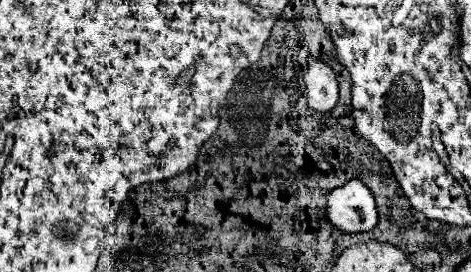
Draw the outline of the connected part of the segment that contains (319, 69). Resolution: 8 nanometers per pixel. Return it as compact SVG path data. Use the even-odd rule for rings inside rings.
M310 57L304 81L308 107L318 113L330 113L338 103L338 81L334 71L322 61Z

